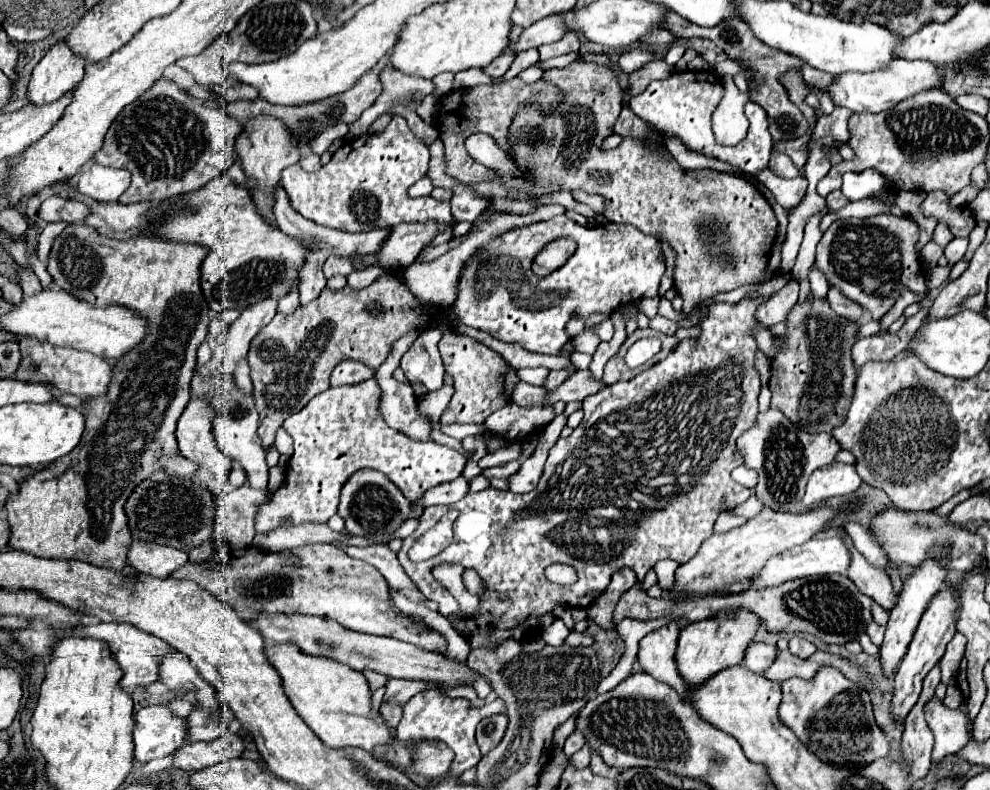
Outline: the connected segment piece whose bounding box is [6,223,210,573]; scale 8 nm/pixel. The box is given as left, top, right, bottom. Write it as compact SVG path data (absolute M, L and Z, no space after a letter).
M84 223L68 225L68 229L56 237L48 261L48 273L54 277L54 283L62 291L90 305L122 305L136 311L142 319L146 319L150 333L142 345L136 345L130 353L126 353L126 357L116 361L108 391L104 395L84 399L86 429L78 449L40 469L34 477L22 481L16 493L8 495L6 519L12 529L10 547L38 557L78 559L98 567L134 573L134 569L124 563L132 541L124 511L126 497L130 497L134 485L140 485L140 481L154 475L156 469L166 469L166 473L178 477L190 477L196 471L194 463L178 457L174 429L178 417L190 401L190 379L196 367L196 351L208 335L208 305L198 283L200 263L204 257L206 249L202 245L170 243L146 235L138 235L128 241L112 241L98 235L94 227Z

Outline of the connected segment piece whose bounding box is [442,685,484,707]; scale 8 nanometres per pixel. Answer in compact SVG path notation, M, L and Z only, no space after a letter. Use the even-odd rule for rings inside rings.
M470 685L468 687L456 687L456 689L442 689L442 693L448 695L448 697L464 697L464 699L470 701L473 707L482 707L484 705L484 700L478 699L476 691Z

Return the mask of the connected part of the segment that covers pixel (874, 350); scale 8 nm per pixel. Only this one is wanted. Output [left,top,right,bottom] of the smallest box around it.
[852,307,928,367]

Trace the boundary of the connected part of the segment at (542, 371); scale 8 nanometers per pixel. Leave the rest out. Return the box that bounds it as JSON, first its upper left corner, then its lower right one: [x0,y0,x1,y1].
[518,367,548,385]

